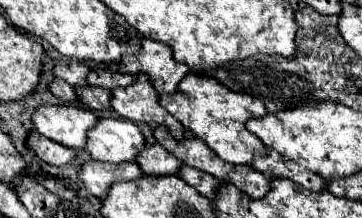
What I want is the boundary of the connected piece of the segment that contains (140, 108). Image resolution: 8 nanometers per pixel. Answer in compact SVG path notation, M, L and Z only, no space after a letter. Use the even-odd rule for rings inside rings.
M138 73L138 81L132 87L120 87L112 91L112 107L128 121L146 123L152 127L162 125L176 139L184 139L186 135L186 129L180 125L180 121L176 121L160 105L160 97L156 95L156 89L152 87L152 83L148 83L148 77L144 73Z

